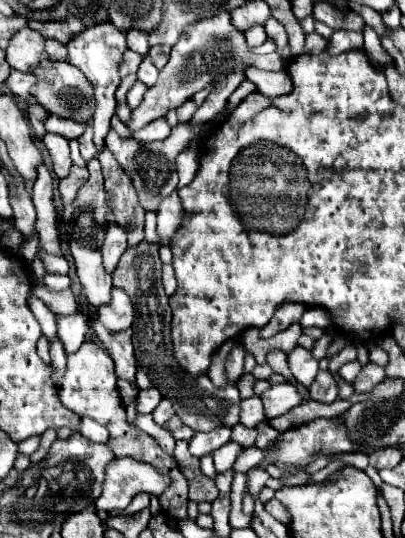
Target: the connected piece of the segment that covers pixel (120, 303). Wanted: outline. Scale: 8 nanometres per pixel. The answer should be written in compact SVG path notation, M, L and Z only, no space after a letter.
M113 288L113 300L107 306L101 306L97 310L99 320L103 322L103 326L109 332L119 332L125 330L133 324L135 318L135 308L131 304L131 300L127 298L127 294L119 288Z

